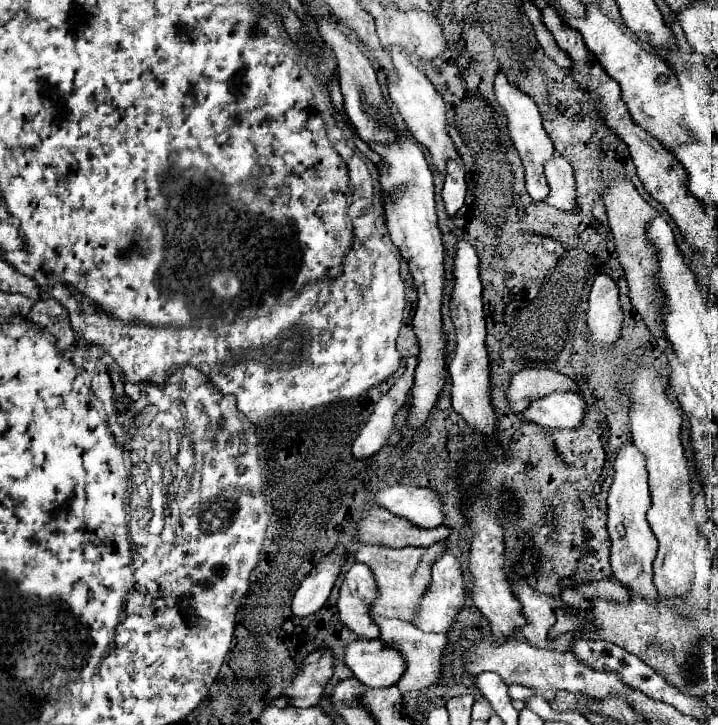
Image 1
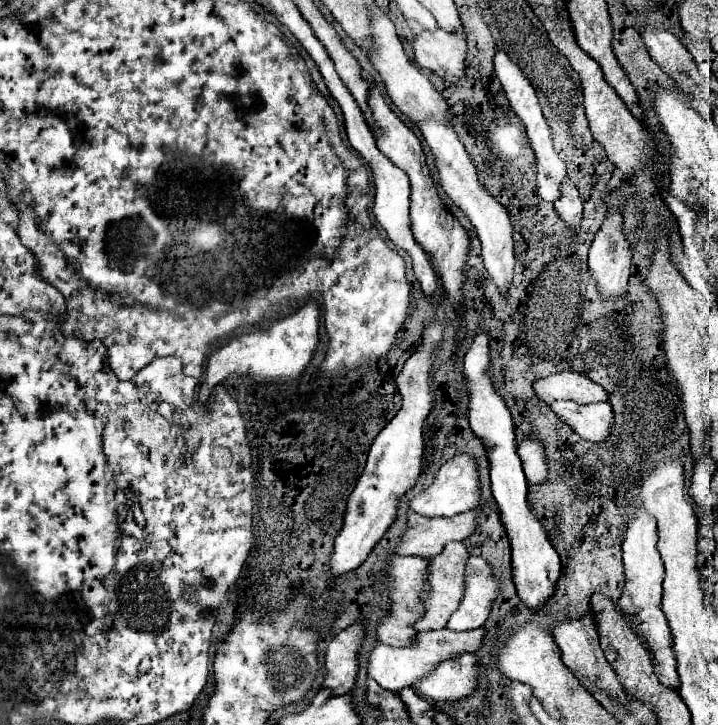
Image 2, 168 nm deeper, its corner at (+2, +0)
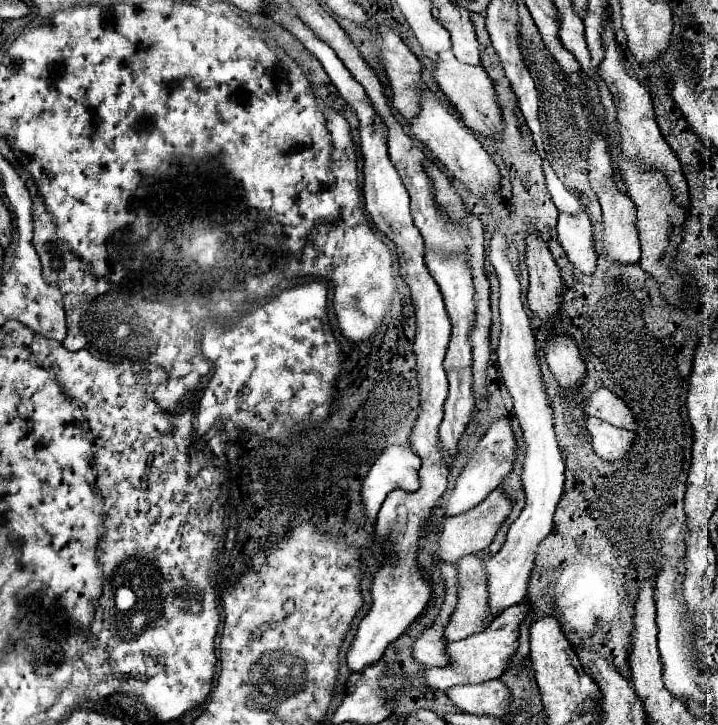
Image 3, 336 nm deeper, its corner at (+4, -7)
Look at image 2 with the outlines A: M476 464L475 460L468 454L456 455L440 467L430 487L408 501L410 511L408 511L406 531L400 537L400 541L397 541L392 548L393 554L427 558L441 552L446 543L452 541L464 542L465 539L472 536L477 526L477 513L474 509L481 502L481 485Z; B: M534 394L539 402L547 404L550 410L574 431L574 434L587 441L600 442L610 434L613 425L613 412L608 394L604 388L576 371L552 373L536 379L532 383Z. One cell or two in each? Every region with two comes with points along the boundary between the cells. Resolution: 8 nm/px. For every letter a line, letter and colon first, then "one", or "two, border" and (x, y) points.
A: two, border (410, 510), (427, 517), (453, 516), (466, 510), (473, 510)
B: two, border (608, 402), (601, 401), (582, 404), (575, 400), (557, 399), (548, 405)

